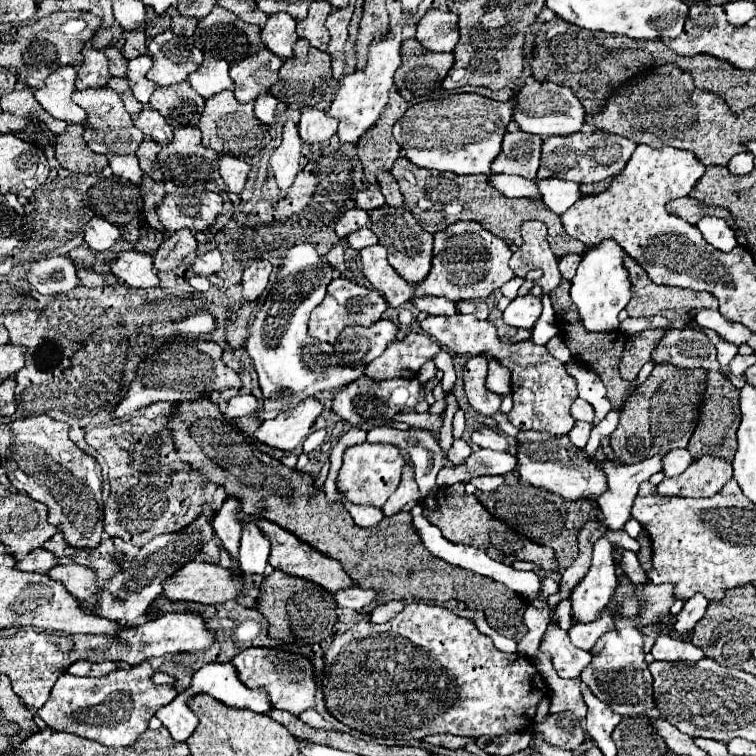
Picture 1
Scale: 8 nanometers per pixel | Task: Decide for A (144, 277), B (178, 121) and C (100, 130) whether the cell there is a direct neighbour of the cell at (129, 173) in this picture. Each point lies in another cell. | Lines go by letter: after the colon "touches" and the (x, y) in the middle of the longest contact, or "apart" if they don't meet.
A: apart
B: apart
C: touches (121, 154)

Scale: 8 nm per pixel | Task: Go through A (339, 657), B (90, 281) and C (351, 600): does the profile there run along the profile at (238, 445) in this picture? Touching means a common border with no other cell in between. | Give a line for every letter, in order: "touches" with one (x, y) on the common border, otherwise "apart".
A: touches (423, 600)
B: apart
C: touches (368, 588)

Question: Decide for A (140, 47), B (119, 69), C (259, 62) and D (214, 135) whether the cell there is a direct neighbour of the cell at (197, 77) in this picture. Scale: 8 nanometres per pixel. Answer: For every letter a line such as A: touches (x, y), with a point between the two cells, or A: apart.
A: apart
B: apart
C: touches (231, 77)
D: touches (218, 92)

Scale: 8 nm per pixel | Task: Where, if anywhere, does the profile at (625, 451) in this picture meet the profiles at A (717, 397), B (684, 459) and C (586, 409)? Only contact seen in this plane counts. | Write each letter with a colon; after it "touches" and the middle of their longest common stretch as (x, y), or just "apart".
A: touches (699, 408)
B: touches (676, 447)
C: apart

